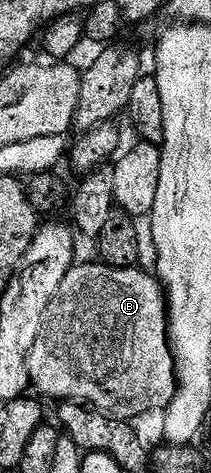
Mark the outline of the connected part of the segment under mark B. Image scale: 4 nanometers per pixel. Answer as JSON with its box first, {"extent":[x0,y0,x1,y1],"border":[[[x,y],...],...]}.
{"extent":[27,263,177,421],"border":[[[102,263],[71,266],[45,311],[37,343],[33,343],[33,351],[27,357],[30,388],[36,389],[40,398],[56,397],[59,403],[78,403],[119,421],[131,421],[150,409],[166,410],[177,388],[175,357],[167,336],[167,299],[162,284],[150,272],[141,270],[114,269]]]}

